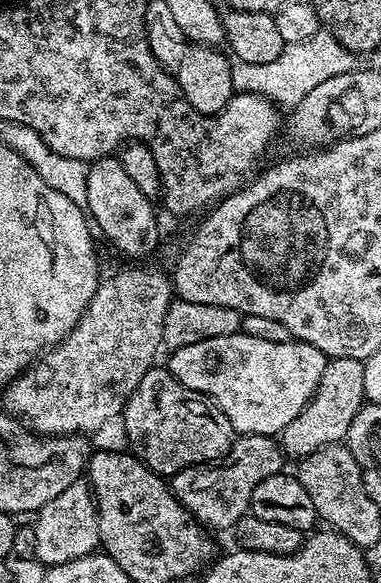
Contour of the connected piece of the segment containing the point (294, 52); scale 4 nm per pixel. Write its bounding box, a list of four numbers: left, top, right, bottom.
[232,30,354,110]

